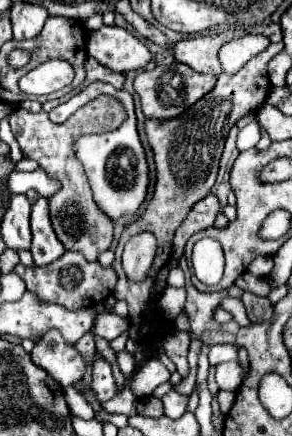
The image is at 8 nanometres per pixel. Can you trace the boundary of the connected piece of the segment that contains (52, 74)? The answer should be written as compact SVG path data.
M51 59L23 75L19 87L21 91L31 95L49 95L67 87L73 81L73 77L75 73L71 63L65 63L63 59Z

